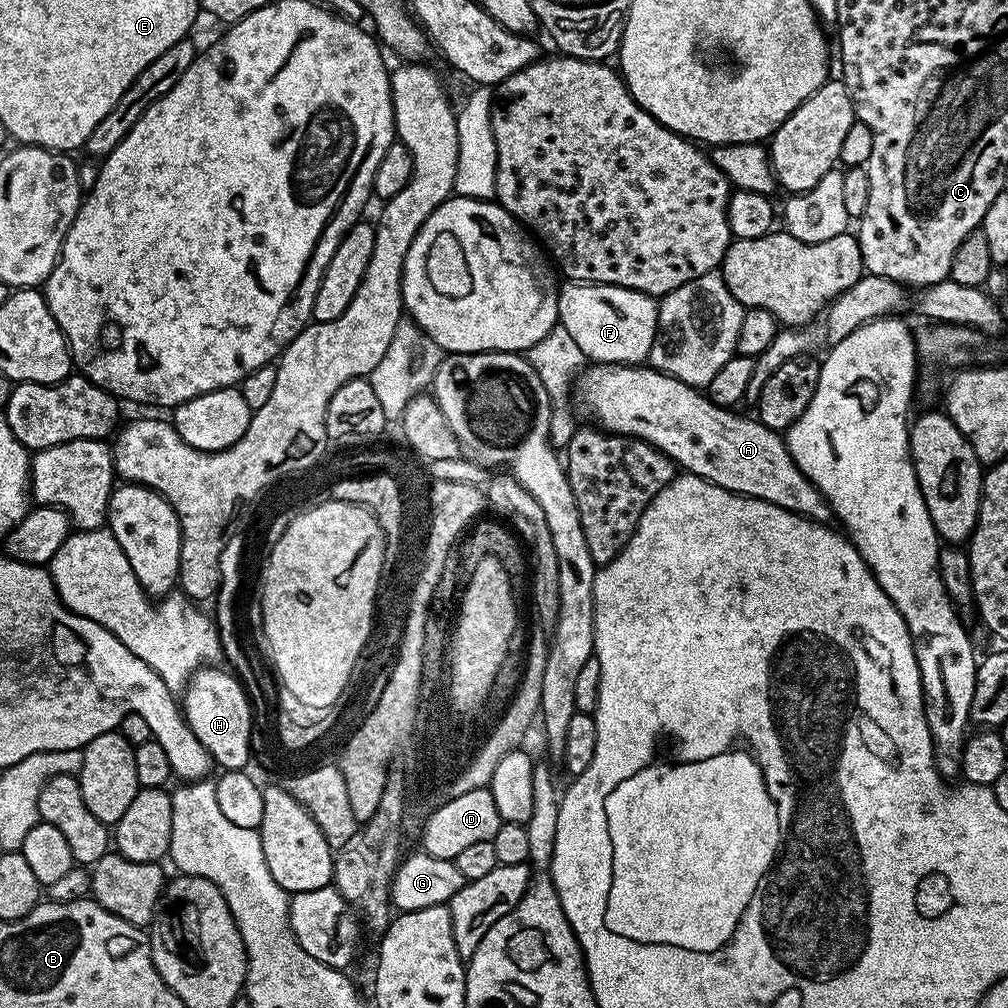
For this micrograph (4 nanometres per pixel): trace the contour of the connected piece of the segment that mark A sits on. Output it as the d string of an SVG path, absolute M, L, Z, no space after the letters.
M593 363L583 369L574 392L577 397L580 395L581 406L596 419L593 421L604 431L619 436L633 436L652 444L659 452L667 454L672 463L685 473L701 476L731 492L782 506L782 510L807 516L818 524L828 524L833 519L832 507L816 489L814 482L810 482L810 478L806 478L806 474L798 470L794 458L790 458L785 437L777 429L766 427L759 419L739 416L739 411L731 408L719 408L708 400L701 389L687 385L676 376L638 364Z

